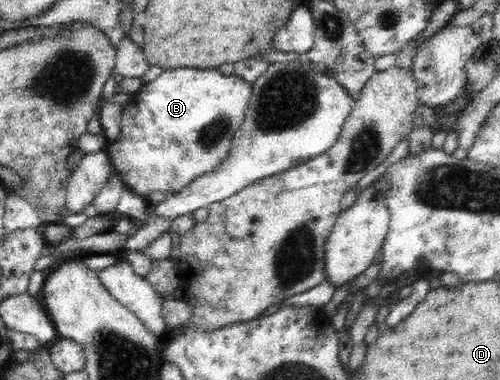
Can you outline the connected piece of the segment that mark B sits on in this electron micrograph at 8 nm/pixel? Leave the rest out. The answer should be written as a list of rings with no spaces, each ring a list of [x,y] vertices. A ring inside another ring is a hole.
[[[176,68],[164,70],[154,80],[144,83],[123,107],[118,137],[106,147],[113,169],[119,173],[125,187],[146,201],[150,193],[178,193],[200,175],[212,173],[228,155],[231,138],[238,133],[247,115],[252,95],[252,83],[235,72],[224,75],[217,68]]]

